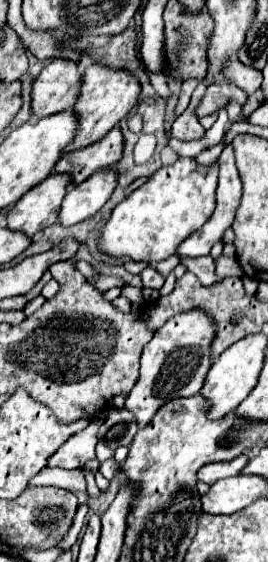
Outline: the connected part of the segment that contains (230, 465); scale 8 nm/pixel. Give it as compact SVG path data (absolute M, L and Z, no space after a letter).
M239 455L233 461L209 463L198 471L197 477L199 480L207 483L207 485L213 485L221 477L231 477L231 475L241 473L241 469L247 463L249 463L249 457L247 455Z

